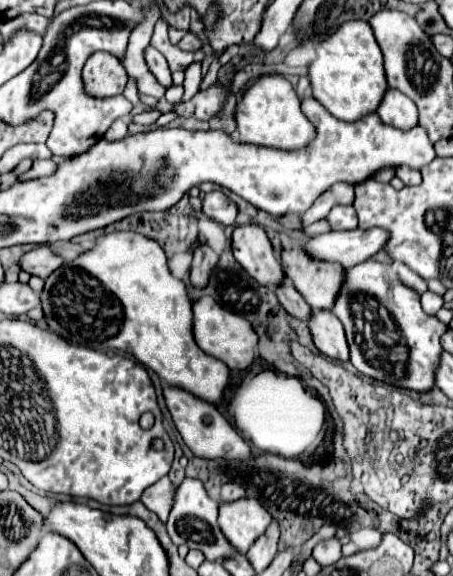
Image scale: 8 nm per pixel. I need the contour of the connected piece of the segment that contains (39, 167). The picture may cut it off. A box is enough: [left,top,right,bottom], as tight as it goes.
[17,159,55,181]

